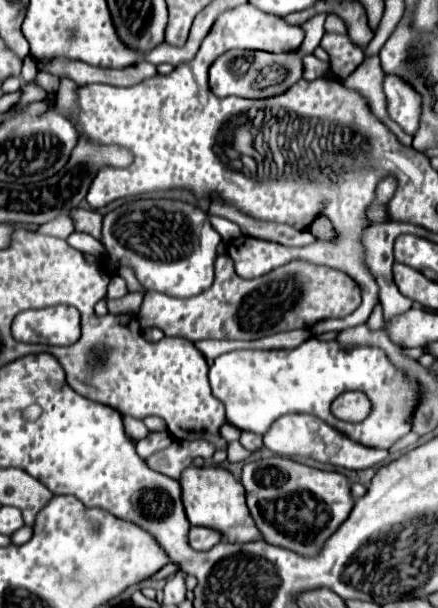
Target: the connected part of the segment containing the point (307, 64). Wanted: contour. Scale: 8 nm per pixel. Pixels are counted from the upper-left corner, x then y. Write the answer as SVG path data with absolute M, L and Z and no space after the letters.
M313 54L303 58L303 78L306 80L315 80L321 78L323 74L329 72L329 62L321 62Z

